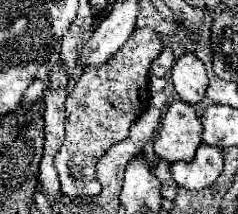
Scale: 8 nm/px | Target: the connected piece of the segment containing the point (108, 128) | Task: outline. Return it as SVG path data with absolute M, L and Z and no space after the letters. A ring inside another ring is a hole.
M136 28L126 44L104 66L84 70L84 74L74 82L66 98L66 140L54 158L64 195L82 198L101 192L96 162L110 146L128 136L132 122L148 108L148 70L160 50L162 42L152 28Z

